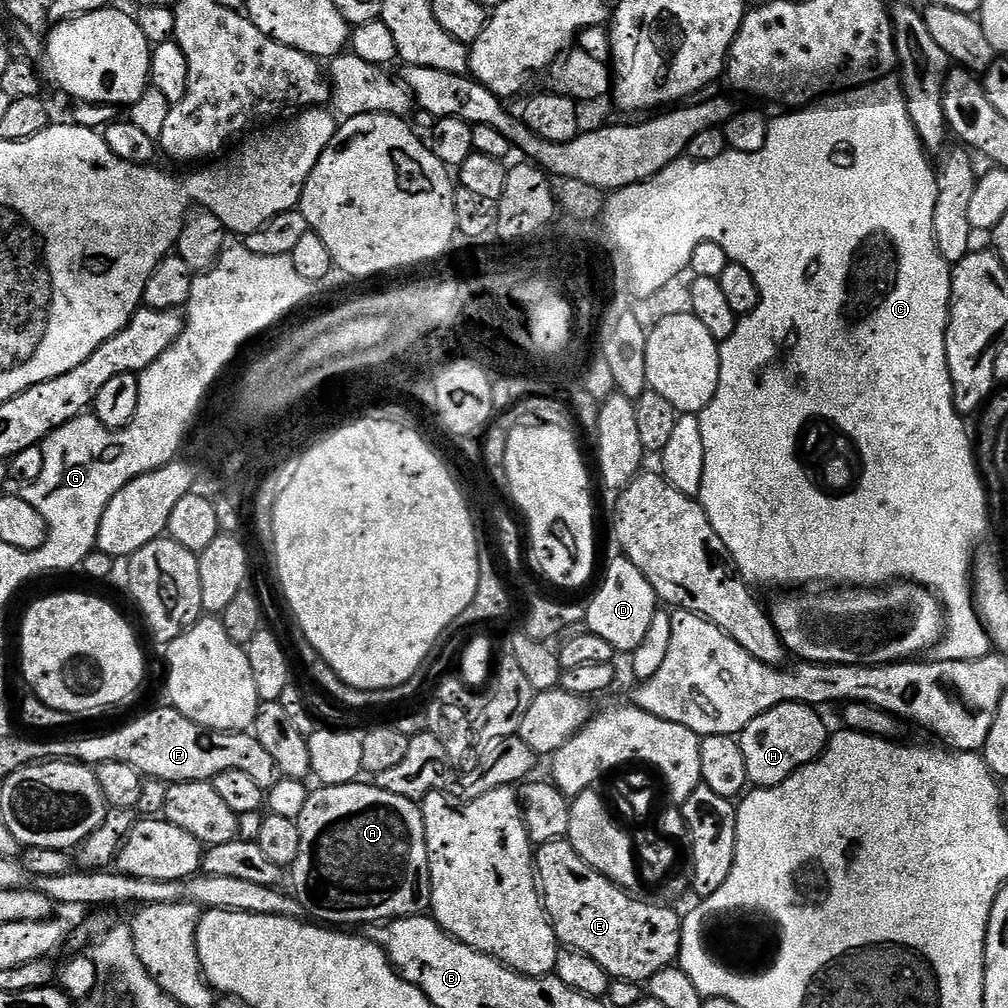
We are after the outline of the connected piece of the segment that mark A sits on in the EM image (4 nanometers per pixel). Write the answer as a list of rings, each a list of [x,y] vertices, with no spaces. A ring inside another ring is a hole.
[[[353,782],[344,785],[323,785],[309,791],[306,806],[302,806],[300,819],[296,821],[302,834],[302,842],[298,845],[298,858],[290,869],[296,901],[305,913],[309,912],[313,921],[324,926],[352,926],[348,924],[364,924],[371,926],[390,920],[400,920],[404,916],[419,916],[427,913],[432,907],[432,879],[430,878],[430,858],[426,846],[426,826],[421,805],[410,798],[402,798],[398,794],[390,794],[390,790],[382,790],[375,783]]]

